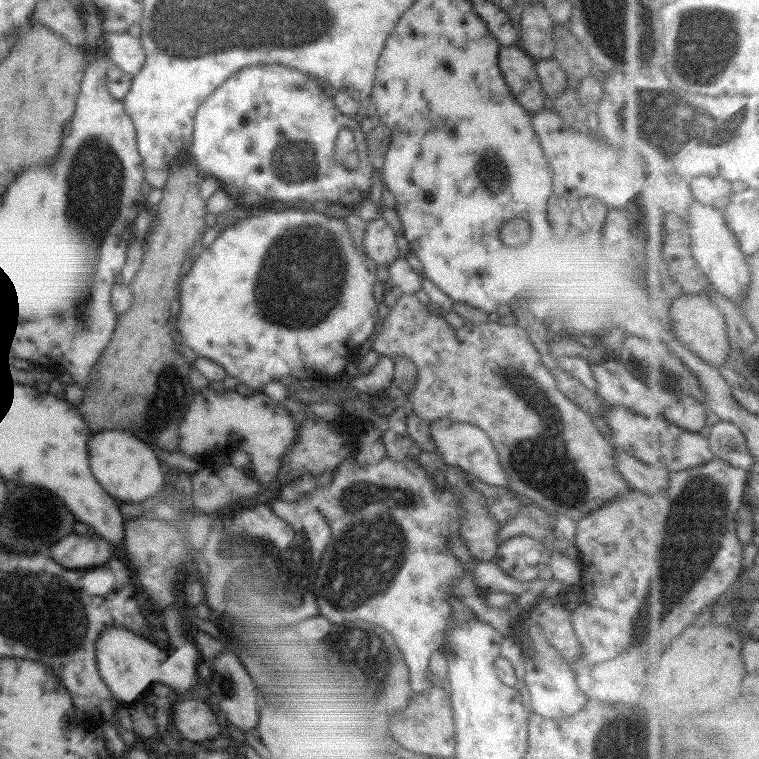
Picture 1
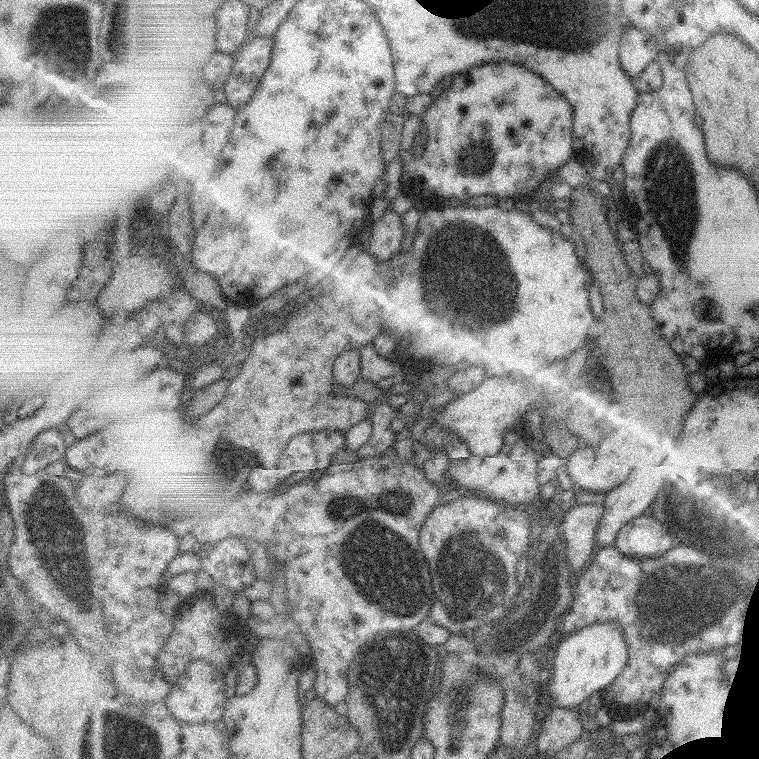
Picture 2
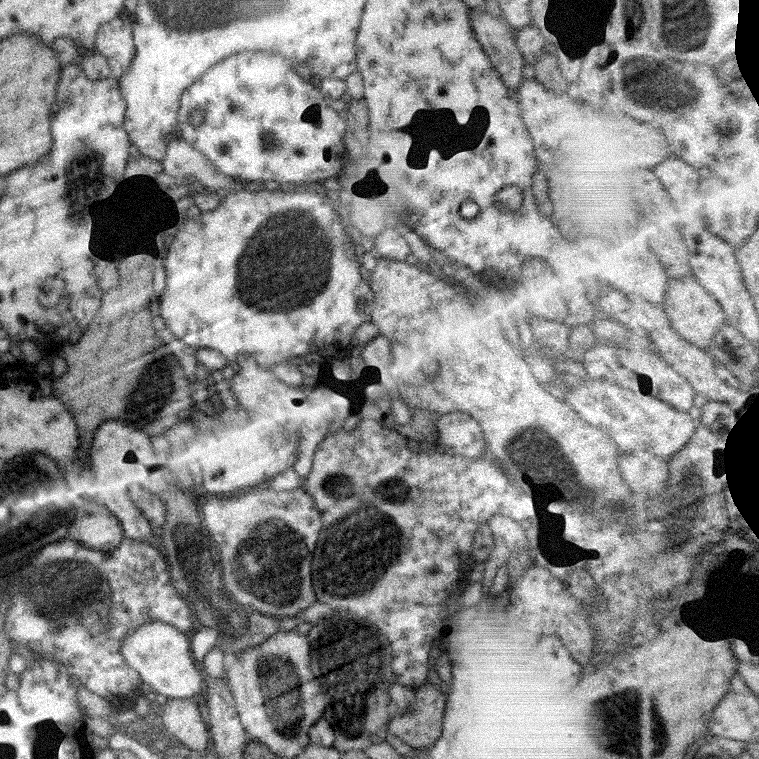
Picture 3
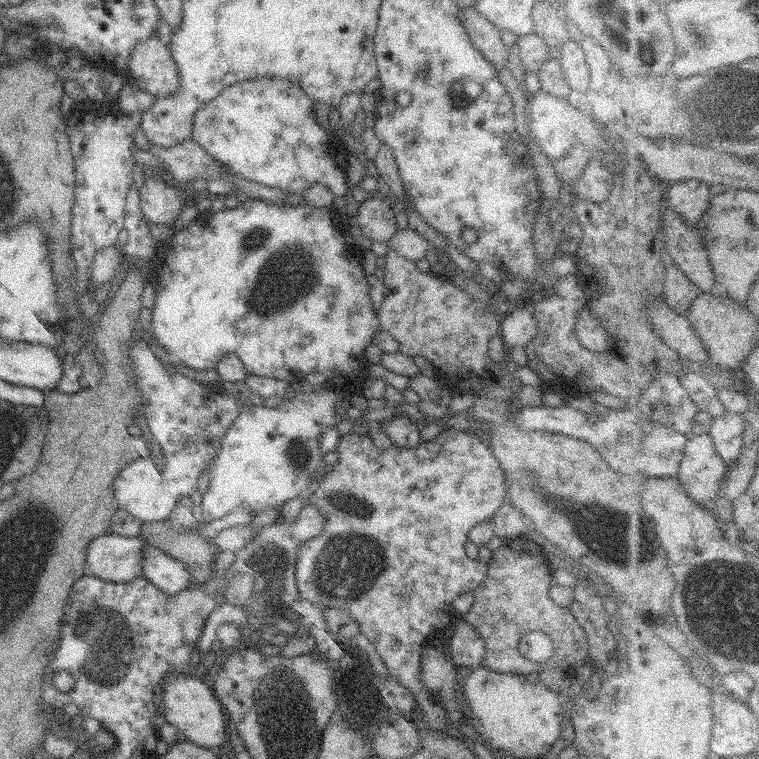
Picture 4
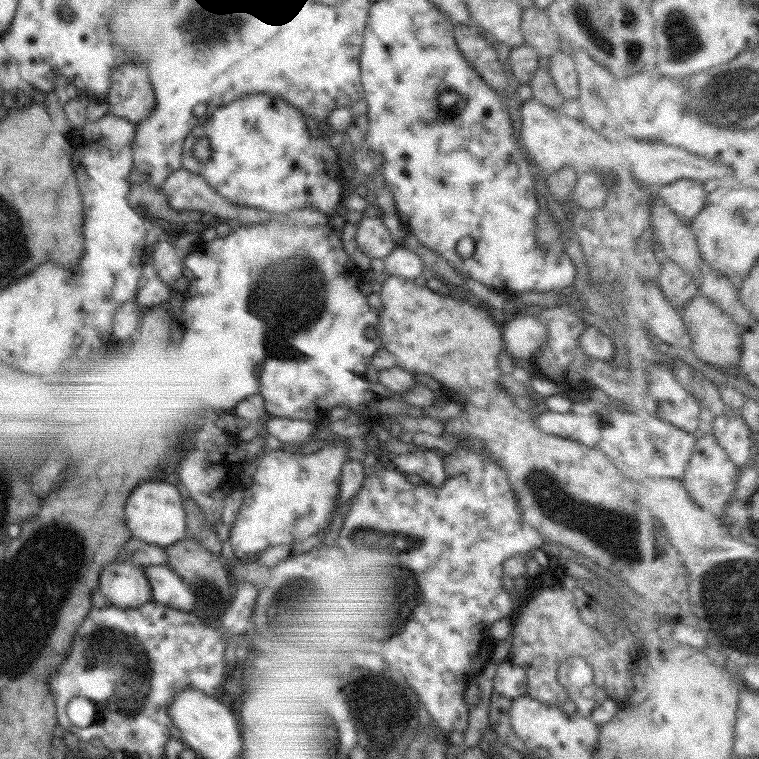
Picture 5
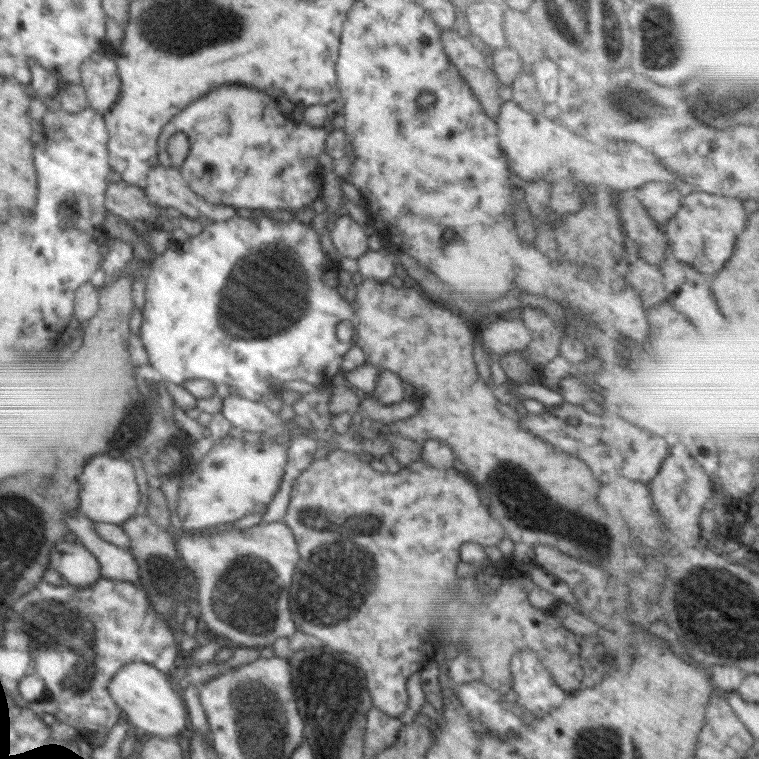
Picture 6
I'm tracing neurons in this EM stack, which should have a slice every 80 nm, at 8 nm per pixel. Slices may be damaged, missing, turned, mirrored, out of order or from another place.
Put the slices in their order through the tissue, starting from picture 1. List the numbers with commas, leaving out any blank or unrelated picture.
1, 2, 3, 6, 5, 4

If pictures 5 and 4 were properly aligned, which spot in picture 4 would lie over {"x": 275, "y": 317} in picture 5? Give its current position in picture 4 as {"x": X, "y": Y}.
{"x": 275, "y": 293}

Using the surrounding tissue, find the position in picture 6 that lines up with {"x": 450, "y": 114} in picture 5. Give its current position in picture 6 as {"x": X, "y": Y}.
{"x": 427, "y": 115}

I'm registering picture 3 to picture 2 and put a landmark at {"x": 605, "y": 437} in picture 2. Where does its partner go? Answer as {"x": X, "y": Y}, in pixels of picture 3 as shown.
{"x": 146, "y": 432}

